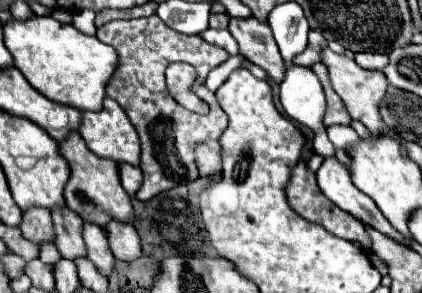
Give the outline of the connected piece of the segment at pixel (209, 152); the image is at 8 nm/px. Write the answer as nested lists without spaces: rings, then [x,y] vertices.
[[[203,141],[195,149],[195,161],[199,175],[209,177],[215,173],[221,173],[221,153],[217,141]]]

